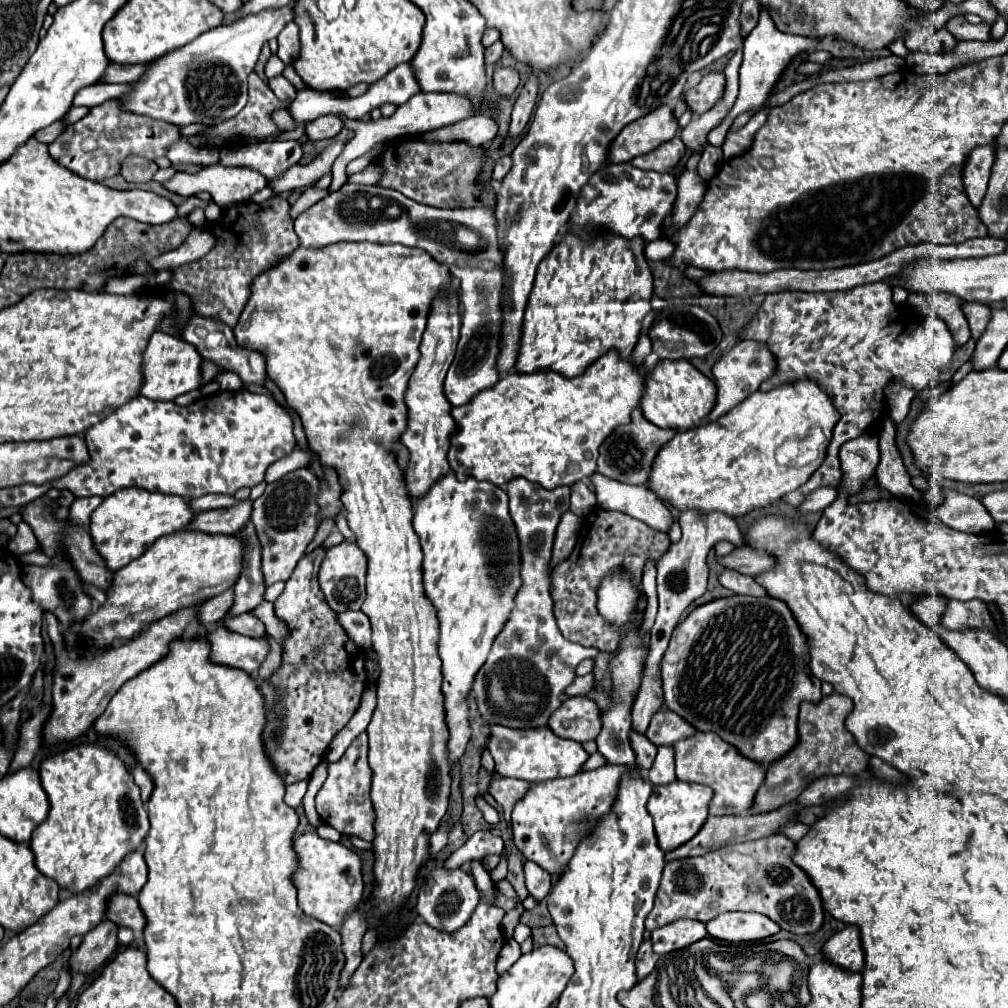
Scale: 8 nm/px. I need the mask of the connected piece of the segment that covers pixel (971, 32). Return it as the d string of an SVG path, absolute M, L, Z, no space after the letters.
M953 16L947 22L947 30L961 40L989 40L989 26L985 22L973 26L963 16Z

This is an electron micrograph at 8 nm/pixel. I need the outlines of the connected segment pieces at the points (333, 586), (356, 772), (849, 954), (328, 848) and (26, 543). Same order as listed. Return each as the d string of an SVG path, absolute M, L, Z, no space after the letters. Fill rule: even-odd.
M343 540L341 544L329 548L319 570L319 584L331 610L335 612L359 610L365 600L365 576L367 576L367 556L355 542Z
M367 732L359 734L351 746L345 750L345 754L341 756L341 760L337 762L329 762L327 768L327 780L323 782L321 790L317 792L315 804L317 804L317 812L321 816L321 820L329 826L333 826L335 830L343 832L343 834L355 834L367 842L373 840L375 832L373 832L373 806L369 800L369 788L371 788L371 768L367 764Z
M845 926L837 932L825 946L823 956L837 966L859 972L865 966L865 952L861 946L861 936L857 926Z
M307 832L295 838L295 852L299 854L299 872L295 874L299 906L305 914L329 922L337 930L343 926L347 914L353 914L363 898L363 874L361 874L361 856L343 846L341 842L323 840L317 832Z
M23 521L17 527L16 536L8 543L9 550L17 556L36 550L38 542L31 527Z

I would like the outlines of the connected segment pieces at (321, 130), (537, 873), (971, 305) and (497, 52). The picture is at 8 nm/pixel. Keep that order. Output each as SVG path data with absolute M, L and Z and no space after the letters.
M319 116L305 124L305 136L309 140L321 140L321 138L333 138L343 128L343 122L339 116Z
M527 860L523 864L523 874L525 874L525 886L529 894L535 896L537 900L543 900L551 892L551 874L541 866L537 866L535 862Z
M963 302L963 312L969 320L971 336L979 338L991 320L991 308L985 304L977 304L977 302Z
M495 42L493 46L489 46L489 48L485 50L485 64L495 66L495 64L501 60L501 54L503 54L503 44L501 44L501 42Z

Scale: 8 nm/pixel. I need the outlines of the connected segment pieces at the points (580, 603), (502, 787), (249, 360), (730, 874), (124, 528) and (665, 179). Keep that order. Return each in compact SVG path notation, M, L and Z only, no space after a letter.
M595 508L583 522L579 540L567 560L553 568L553 600L555 600L555 618L561 634L581 646L595 646L603 652L615 652L623 640L623 626L609 624L597 610L597 590L607 574L615 570L625 570L631 574L633 586L639 590L639 600L633 614L643 614L647 608L647 596L641 588L641 576L645 564L651 560L657 564L661 556L669 550L671 540L665 532L649 528L645 522L631 518L623 512L611 512Z
M499 778L499 780L493 780L489 784L489 792L491 796L503 806L504 818L509 825L509 833L511 830L511 812L513 806L529 792L529 782L525 780L517 780L517 778Z
M193 314L191 322L181 330L181 338L183 338L185 342L193 344L205 360L211 360L211 362L215 362L217 366L239 374L239 378L243 380L243 388L249 388L251 384L265 386L265 382L269 380L269 378L267 378L265 356L263 356L261 352L257 352L257 350L249 350L249 348L239 346L237 340L235 340L235 336L233 336L233 330L227 328L227 326L223 326L223 322L215 322L215 320L211 320L211 318L201 318L201 316Z
M771 834L767 838L759 838L759 840L751 840L751 842L743 842L743 844L735 844L735 846L725 846L723 850L715 850L715 852L709 852L709 854L703 854L703 856L697 856L697 858L683 858L683 860L673 860L669 864L665 864L665 870L663 870L663 878L661 878L661 886L657 890L657 898L655 898L655 908L651 910L651 914L647 916L645 920L645 928L647 930L655 930L655 928L661 928L669 922L675 922L675 920L681 920L681 918L693 918L693 920L701 920L701 922L709 922L711 918L715 918L717 914L723 914L723 912L729 912L729 910L745 910L745 912L761 912L765 916L769 916L773 922L777 922L783 930L789 930L793 934L811 934L811 932L817 932L823 924L823 902L821 902L821 896L819 896L819 890L813 886L811 878L807 876L805 870L801 870L795 862L793 862L793 856L795 854L795 842L791 838L787 838L785 834Z
M123 488L103 500L103 504L91 514L91 536L95 548L103 554L111 570L121 570L135 558L139 558L157 538L183 530L191 524L195 512L189 500L175 494L157 494L145 488Z
M629 162L623 164L607 164L603 170L597 170L587 188L583 188L583 198L577 202L577 212L571 216L569 232L581 232L585 226L609 230L621 234L623 238L643 236L647 242L659 238L663 218L671 212L671 206L677 198L677 182L675 176L659 174L659 172L645 172Z

